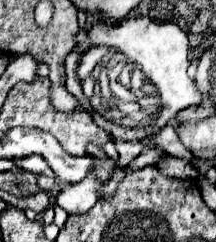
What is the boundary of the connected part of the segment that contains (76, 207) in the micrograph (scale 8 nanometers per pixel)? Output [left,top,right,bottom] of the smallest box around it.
[55,174,105,214]

